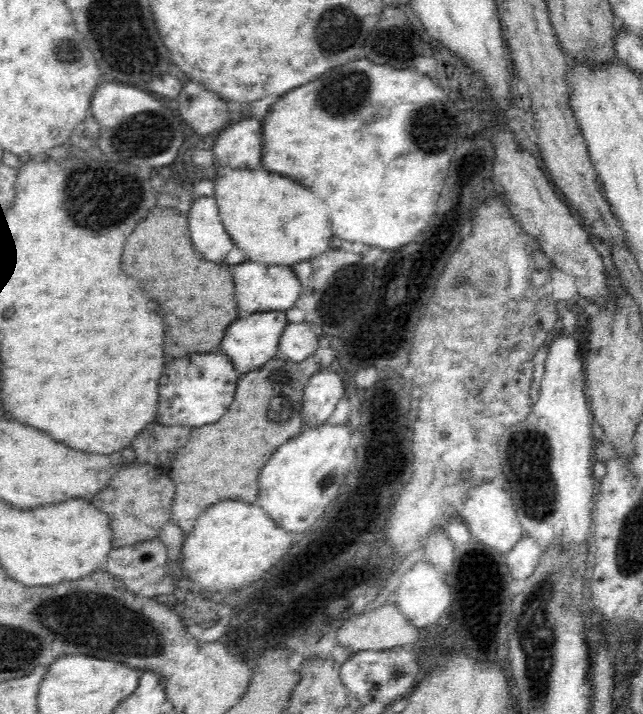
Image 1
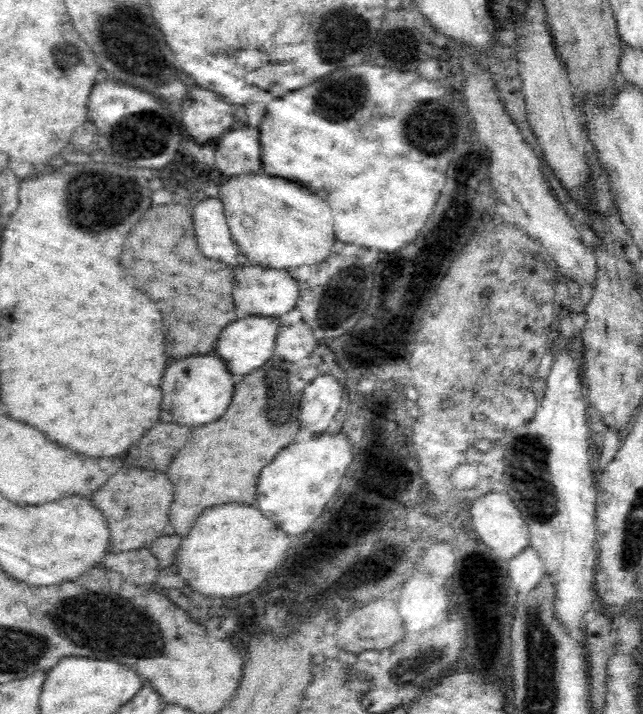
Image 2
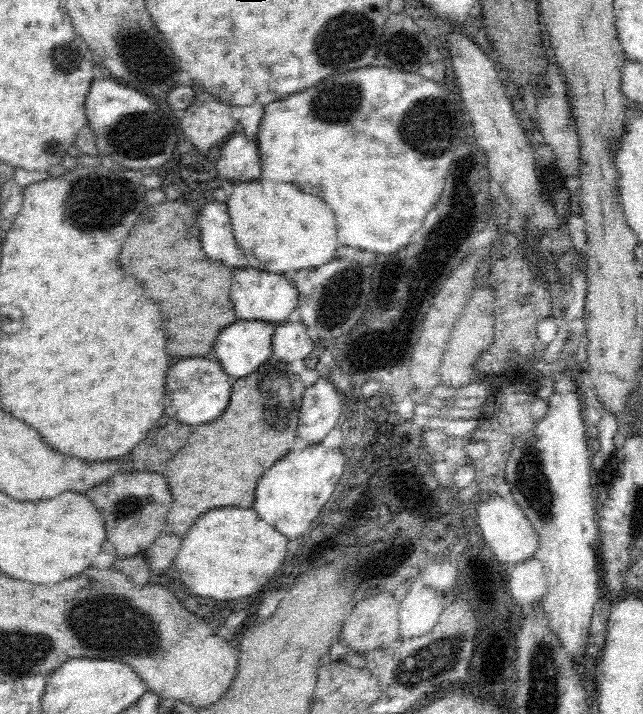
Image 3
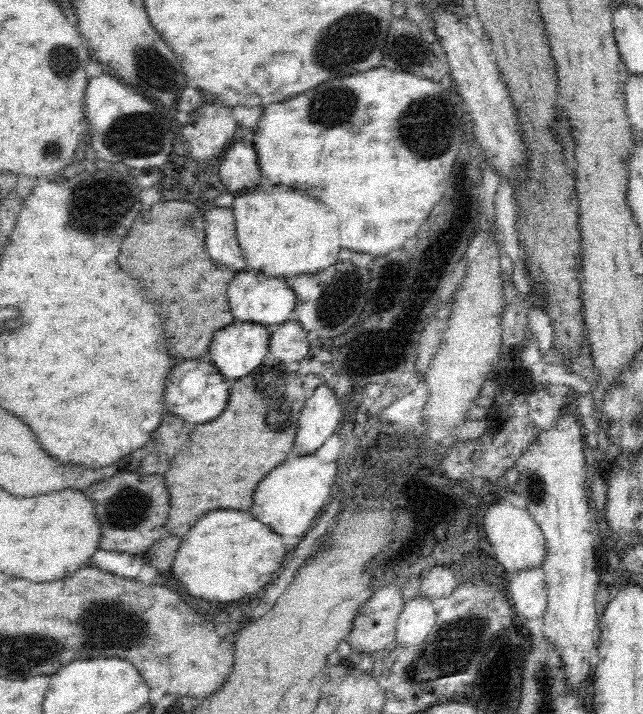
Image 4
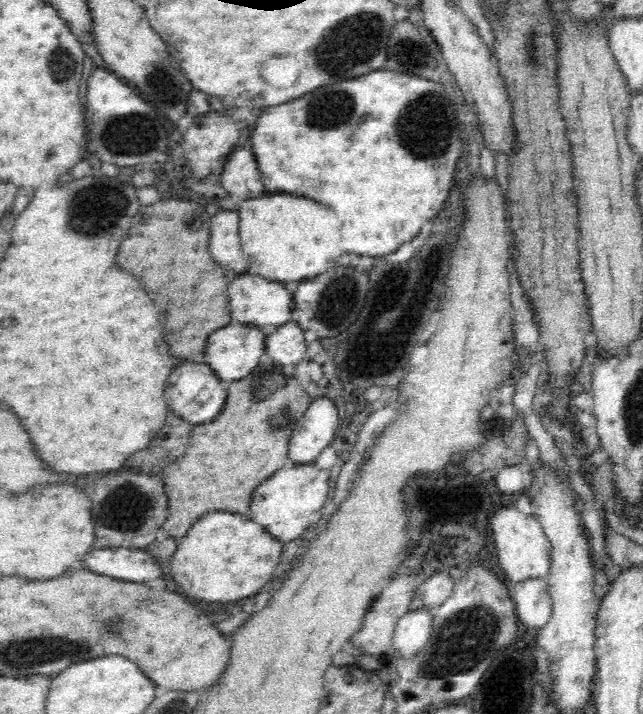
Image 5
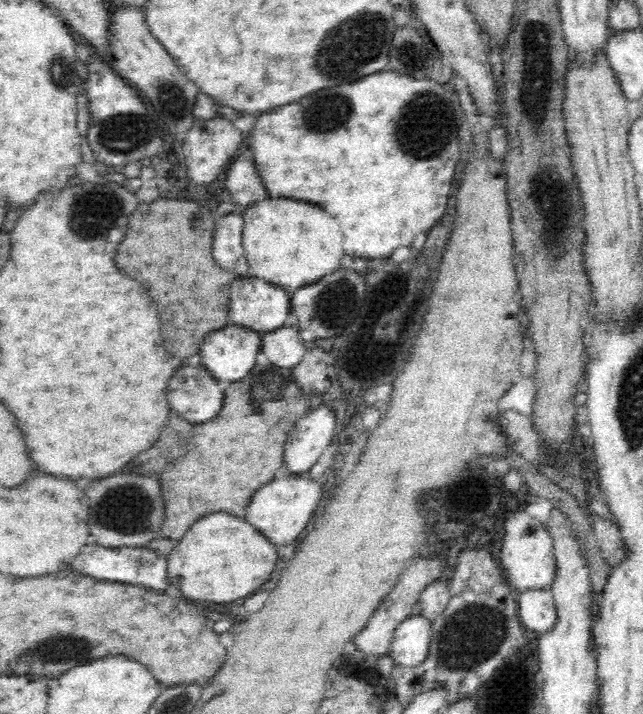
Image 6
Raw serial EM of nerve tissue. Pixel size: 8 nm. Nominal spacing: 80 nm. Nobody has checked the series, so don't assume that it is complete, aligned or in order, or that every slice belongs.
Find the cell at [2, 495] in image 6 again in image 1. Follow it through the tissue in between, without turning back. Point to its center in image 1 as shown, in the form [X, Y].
[61, 542]

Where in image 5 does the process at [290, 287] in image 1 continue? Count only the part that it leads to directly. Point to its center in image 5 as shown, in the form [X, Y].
[266, 305]

